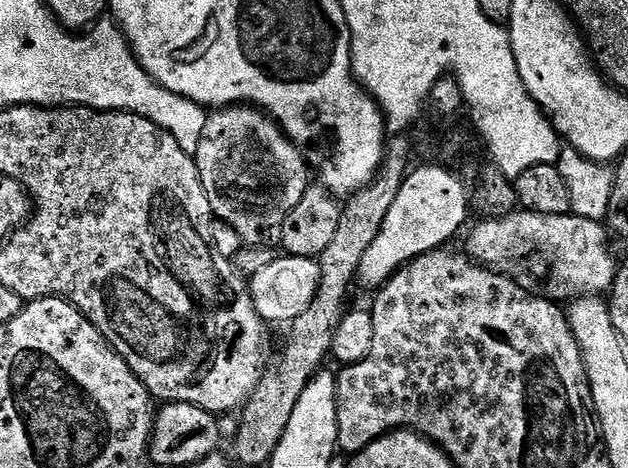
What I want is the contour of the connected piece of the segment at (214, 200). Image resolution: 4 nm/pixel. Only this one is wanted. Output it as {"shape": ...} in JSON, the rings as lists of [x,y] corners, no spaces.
{"shape":[[[223,107],[206,118],[195,158],[214,216],[220,222],[231,225],[231,229],[239,233],[244,246],[276,248],[283,237],[283,221],[287,221],[287,213],[291,213],[291,209],[303,201],[303,193],[307,193],[311,186],[311,168],[306,156],[288,139],[285,130],[260,107]]]}

